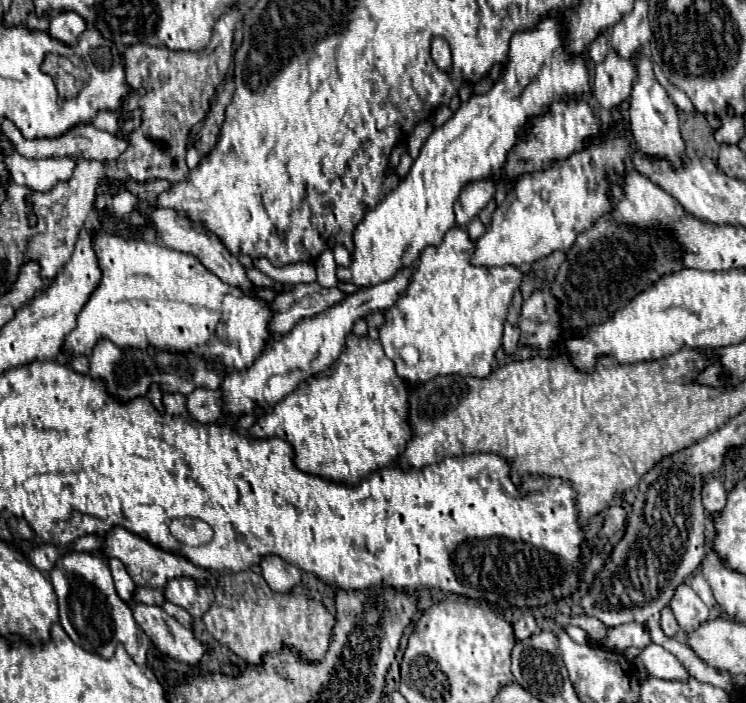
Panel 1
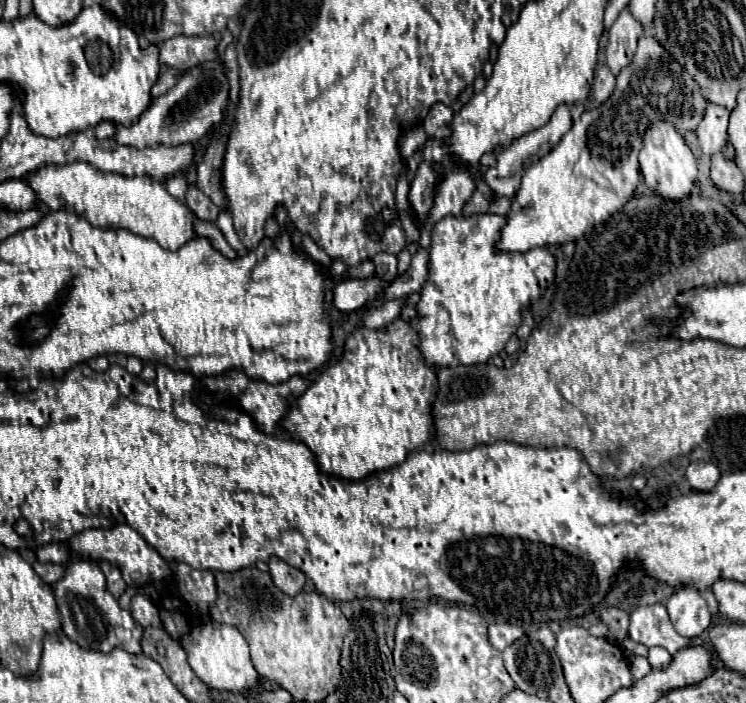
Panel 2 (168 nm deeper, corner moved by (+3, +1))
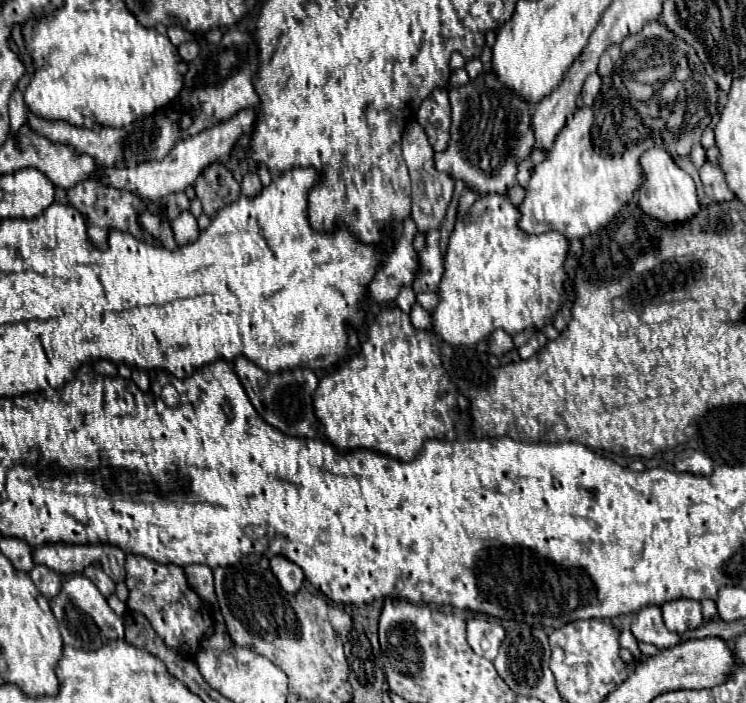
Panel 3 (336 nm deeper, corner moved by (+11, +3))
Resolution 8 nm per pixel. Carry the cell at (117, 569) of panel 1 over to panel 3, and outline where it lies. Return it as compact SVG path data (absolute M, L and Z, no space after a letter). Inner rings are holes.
M87 567L87 569L83 571L83 575L89 577L89 579L97 585L97 589L101 591L103 597L109 597L111 593L115 593L115 583L113 583L113 579L111 579L101 567Z

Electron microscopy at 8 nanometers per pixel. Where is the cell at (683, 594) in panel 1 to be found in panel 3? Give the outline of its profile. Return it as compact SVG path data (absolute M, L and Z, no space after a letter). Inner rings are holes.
M675 599L661 607L663 621L669 631L685 633L689 629L697 629L703 623L701 603L693 599Z

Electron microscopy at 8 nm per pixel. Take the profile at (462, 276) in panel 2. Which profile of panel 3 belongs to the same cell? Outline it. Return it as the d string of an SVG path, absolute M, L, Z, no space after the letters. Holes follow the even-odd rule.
M483 195L475 201L465 221L457 221L445 253L445 275L439 287L439 305L433 311L433 331L449 345L473 347L495 329L515 335L523 329L543 329L565 301L565 259L569 239L563 233L525 233L519 227L521 213L505 195Z

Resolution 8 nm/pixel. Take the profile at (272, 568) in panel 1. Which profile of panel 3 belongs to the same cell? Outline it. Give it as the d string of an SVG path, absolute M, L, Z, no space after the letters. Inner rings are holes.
M275 555L271 559L271 571L275 573L275 577L279 579L281 587L287 591L287 593L297 593L303 585L303 569L299 565L295 565L293 561L289 561L287 557L281 557L281 555Z

